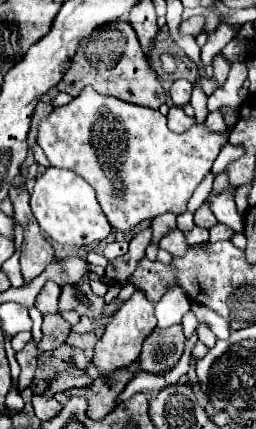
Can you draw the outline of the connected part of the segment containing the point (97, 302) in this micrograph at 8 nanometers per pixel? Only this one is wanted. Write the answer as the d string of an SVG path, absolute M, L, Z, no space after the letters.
M81 279L73 285L63 285L61 287L61 297L59 297L59 311L77 311L81 317L91 317L99 319L103 313L105 301L103 297L93 295L89 287L89 279Z

